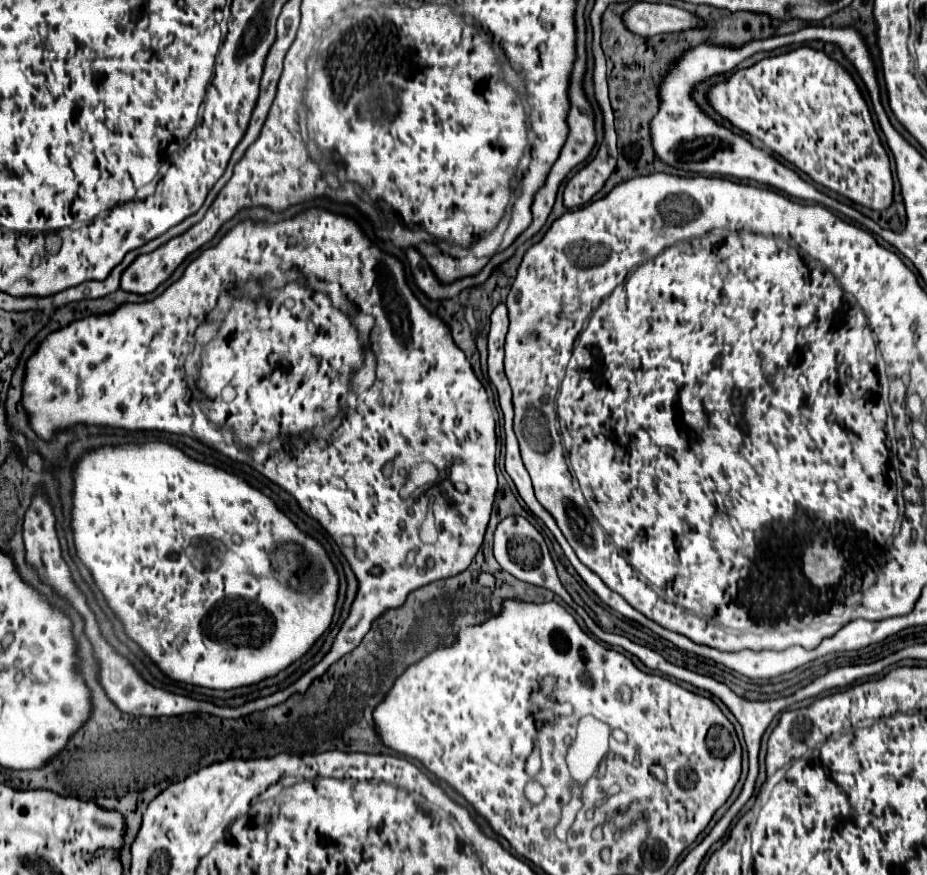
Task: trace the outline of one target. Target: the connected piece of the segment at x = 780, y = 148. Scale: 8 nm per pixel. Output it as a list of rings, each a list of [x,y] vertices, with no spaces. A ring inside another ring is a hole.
[[[797,48],[777,58],[765,58],[751,68],[737,70],[729,82],[717,84],[709,92],[713,108],[733,126],[751,136],[757,136],[771,152],[777,152],[787,162],[795,164],[817,184],[839,192],[841,196],[867,206],[871,210],[885,210],[893,200],[893,176],[887,152],[875,132],[869,108],[853,82],[851,74],[831,60],[825,52],[813,48]]]

